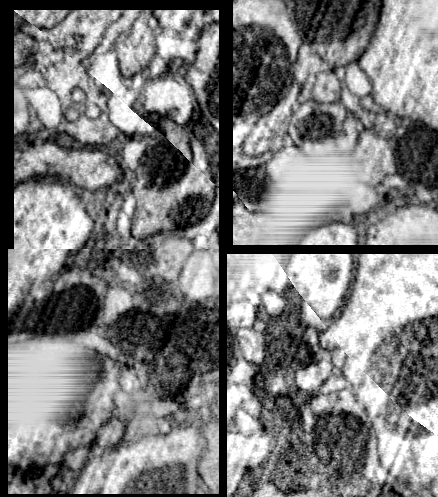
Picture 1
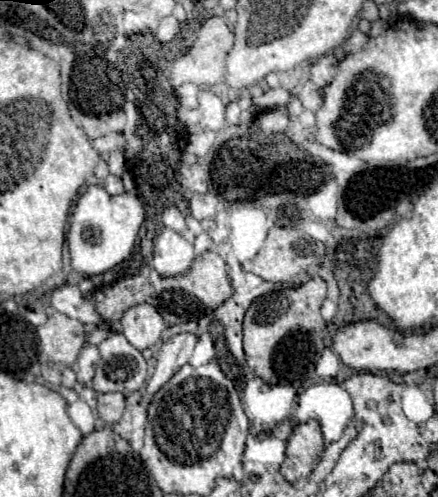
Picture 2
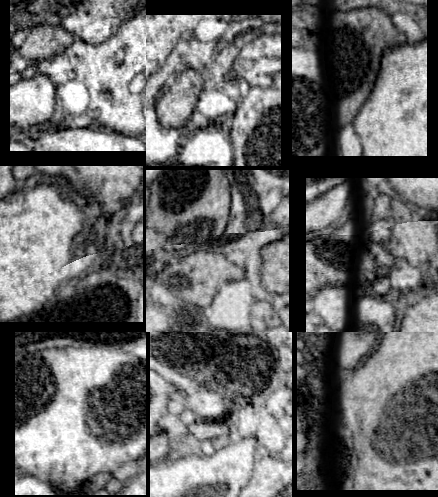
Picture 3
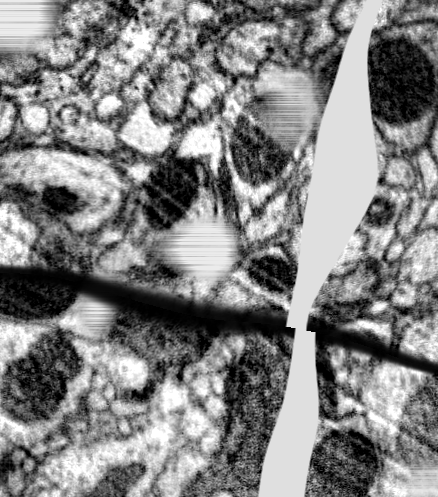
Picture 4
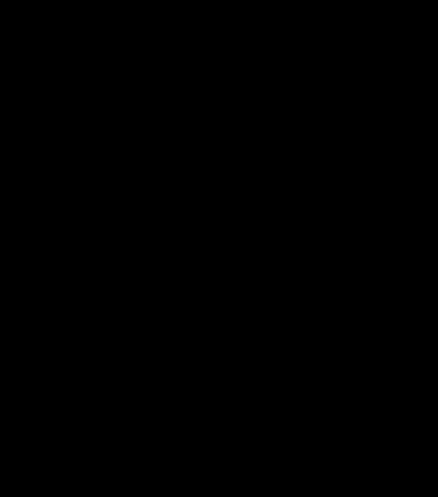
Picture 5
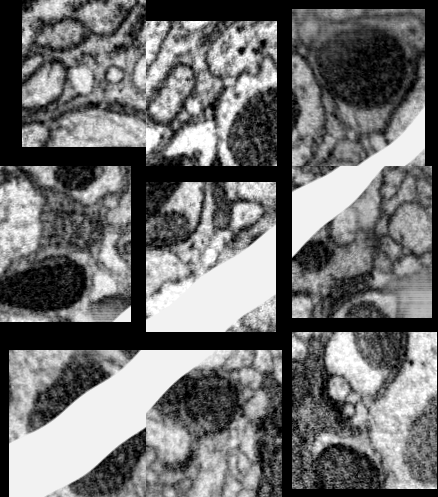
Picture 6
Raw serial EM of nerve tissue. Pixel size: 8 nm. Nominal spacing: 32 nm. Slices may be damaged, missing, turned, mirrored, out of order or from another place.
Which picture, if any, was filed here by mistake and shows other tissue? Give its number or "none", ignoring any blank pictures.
none

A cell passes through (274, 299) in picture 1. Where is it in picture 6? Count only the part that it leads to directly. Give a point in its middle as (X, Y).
(297, 350)

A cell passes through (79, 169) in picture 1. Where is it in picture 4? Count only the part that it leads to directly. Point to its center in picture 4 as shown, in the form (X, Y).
(67, 182)

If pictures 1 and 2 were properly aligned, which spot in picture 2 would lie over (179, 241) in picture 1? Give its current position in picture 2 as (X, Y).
(276, 280)

